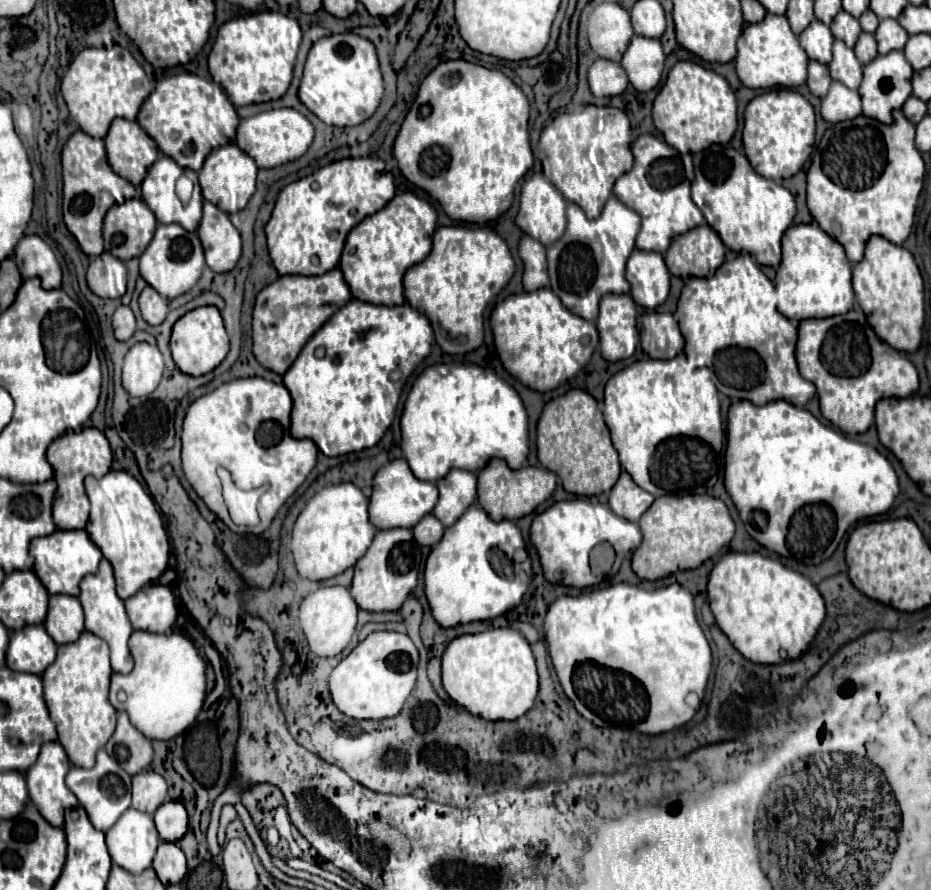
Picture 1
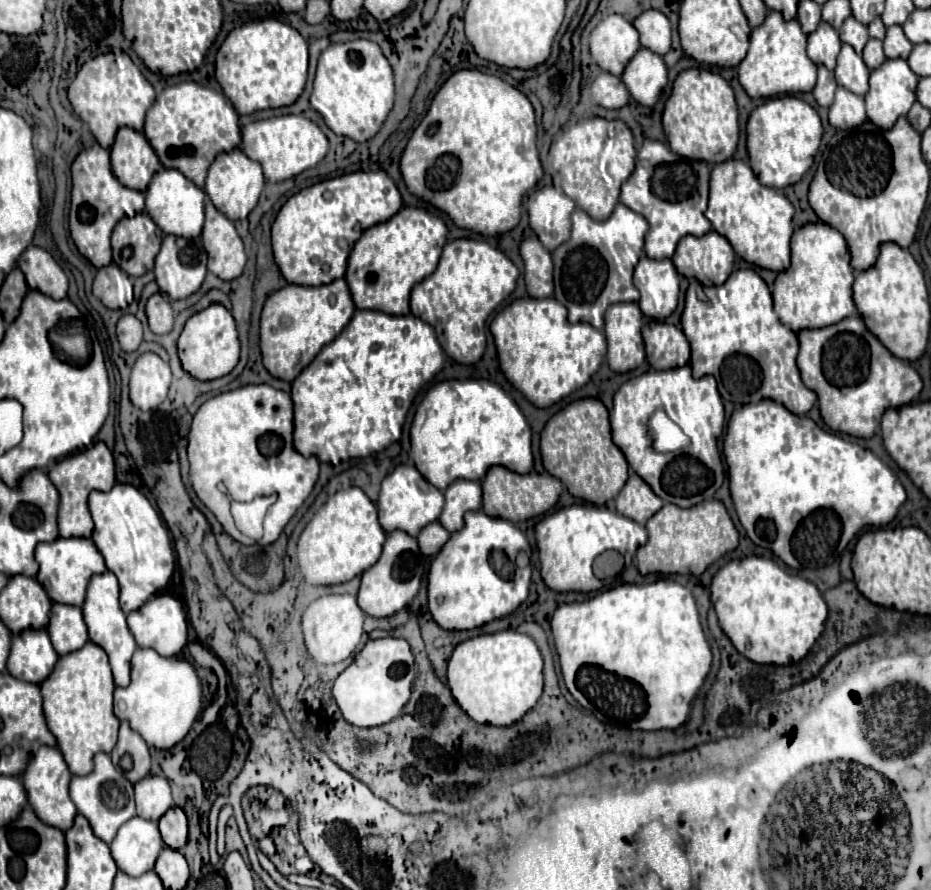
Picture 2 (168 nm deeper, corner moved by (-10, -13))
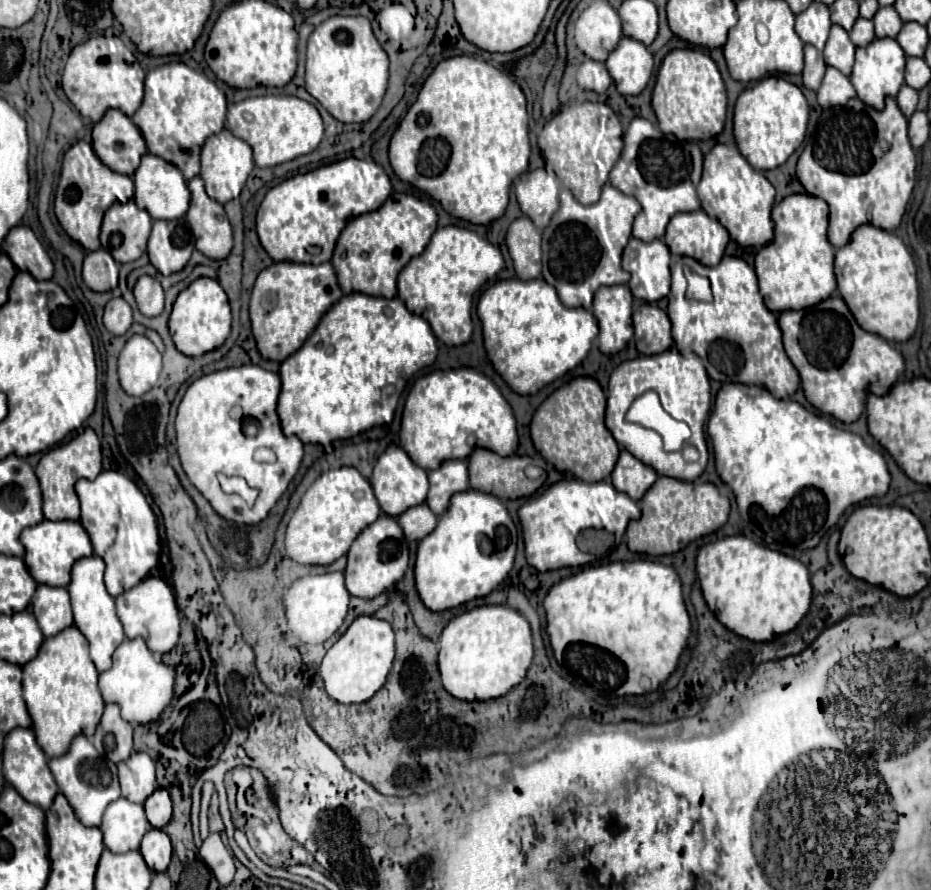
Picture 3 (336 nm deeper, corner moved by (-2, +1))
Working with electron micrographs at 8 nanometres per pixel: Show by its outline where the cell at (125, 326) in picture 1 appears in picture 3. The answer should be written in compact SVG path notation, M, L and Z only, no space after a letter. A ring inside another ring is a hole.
M112 298L104 306L104 326L110 334L122 336L132 324L132 308L124 298Z

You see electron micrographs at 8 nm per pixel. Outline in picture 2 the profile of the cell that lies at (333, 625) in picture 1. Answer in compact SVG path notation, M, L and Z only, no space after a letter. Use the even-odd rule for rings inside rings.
M330 594L330 596L322 596L322 598L314 600L302 616L304 640L306 640L306 648L308 648L310 656L320 664L338 664L338 662L350 658L354 648L360 642L364 618L366 618L366 614L358 606L356 596Z

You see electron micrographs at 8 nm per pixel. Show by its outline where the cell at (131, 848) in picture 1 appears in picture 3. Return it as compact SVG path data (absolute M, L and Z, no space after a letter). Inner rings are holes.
M126 798L114 800L104 814L100 830L104 834L104 846L112 852L130 852L138 850L142 836L150 830L150 822L146 822L144 806L134 804Z

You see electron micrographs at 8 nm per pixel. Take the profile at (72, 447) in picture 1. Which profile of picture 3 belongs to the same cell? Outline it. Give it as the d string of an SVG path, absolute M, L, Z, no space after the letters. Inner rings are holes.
M86 428L74 440L48 450L36 466L36 476L38 476L40 488L42 488L44 518L46 520L78 520L80 518L80 502L74 492L74 484L80 478L94 480L100 474L100 470L102 470L100 440L92 428Z

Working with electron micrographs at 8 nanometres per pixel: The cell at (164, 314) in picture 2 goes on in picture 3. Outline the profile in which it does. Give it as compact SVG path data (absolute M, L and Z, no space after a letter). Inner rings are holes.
M140 276L134 286L134 298L138 310L144 316L158 316L164 310L164 290L152 276Z

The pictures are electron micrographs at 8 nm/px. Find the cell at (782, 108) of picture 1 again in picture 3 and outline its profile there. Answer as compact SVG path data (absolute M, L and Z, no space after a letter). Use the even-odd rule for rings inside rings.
M770 75L756 86L744 90L734 108L734 138L740 154L756 170L772 170L788 160L788 156L802 144L808 124L808 102L798 86Z

